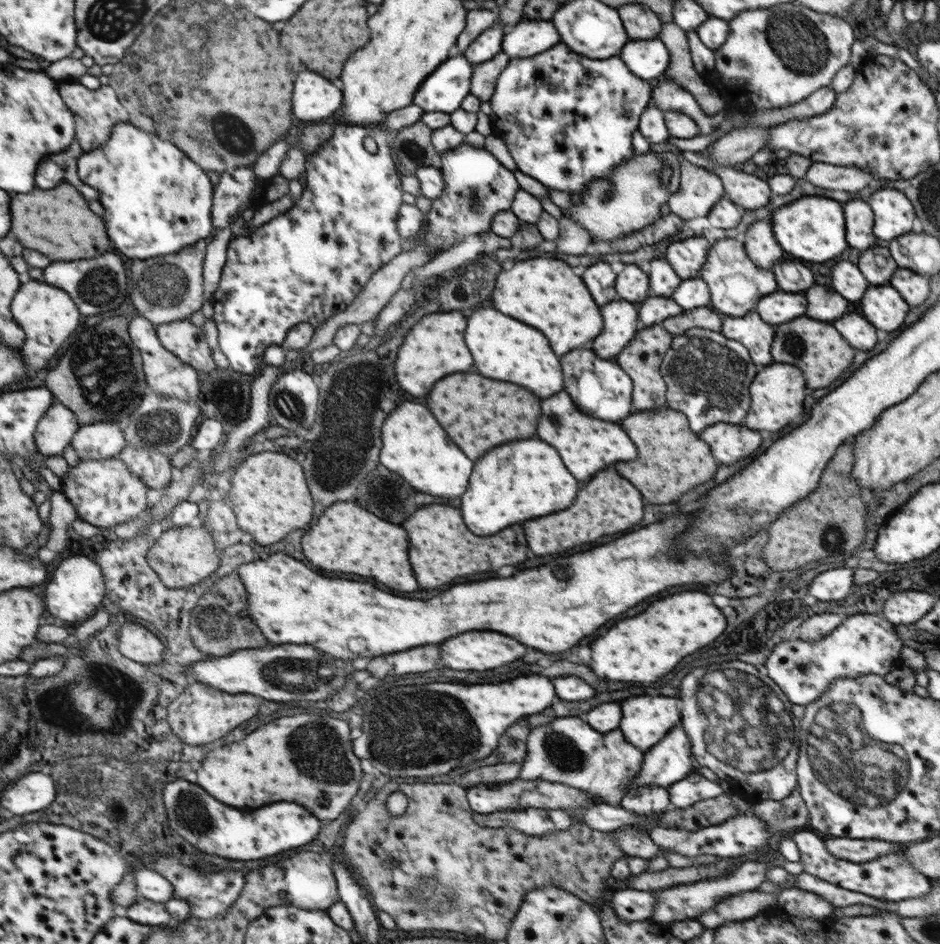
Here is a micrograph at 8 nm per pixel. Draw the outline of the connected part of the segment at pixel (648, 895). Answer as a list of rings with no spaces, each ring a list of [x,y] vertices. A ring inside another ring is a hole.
[[[634,889],[616,890],[611,893],[610,901],[614,913],[626,922],[650,920],[656,910],[657,896],[653,891]]]

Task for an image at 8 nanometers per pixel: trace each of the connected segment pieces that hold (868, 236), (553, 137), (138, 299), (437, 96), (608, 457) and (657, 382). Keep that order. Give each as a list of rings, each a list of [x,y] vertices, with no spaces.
[[[852,200],[844,206],[844,218],[846,218],[846,240],[852,248],[866,250],[876,244],[876,238],[872,234],[874,216],[866,202]]]
[[[560,42],[534,56],[510,59],[489,103],[491,116],[516,126],[493,126],[492,135],[504,138],[518,171],[552,190],[577,194],[595,178],[611,178],[619,164],[633,156],[632,135],[639,130],[640,115],[650,106],[651,95],[651,82],[636,76],[620,58],[590,60]]]
[[[199,240],[178,252],[133,260],[131,275],[135,285],[130,296],[140,315],[160,325],[188,320],[191,314],[204,309],[203,262],[207,243]]]
[[[454,53],[430,73],[412,103],[425,112],[457,111],[471,93],[473,67],[462,54]]]
[[[558,392],[556,396],[542,402],[538,436],[560,452],[566,468],[574,474],[576,480],[590,480],[598,470],[606,468],[608,464],[628,462],[636,458],[636,446],[620,426],[582,414],[566,392]]]
[[[661,324],[649,327],[641,327],[633,338],[615,357],[618,363],[628,376],[633,380],[632,404],[638,410],[648,410],[666,404],[664,394],[667,391],[667,384],[664,382],[660,372],[664,355],[672,344],[674,335],[670,334]]]

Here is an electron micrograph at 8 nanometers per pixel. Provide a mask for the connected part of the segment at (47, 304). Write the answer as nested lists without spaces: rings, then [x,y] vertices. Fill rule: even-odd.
[[[28,282],[22,284],[10,303],[10,310],[20,328],[25,332],[25,343],[21,348],[23,360],[28,361],[29,375],[21,380],[21,384],[28,380],[36,380],[38,371],[46,368],[46,362],[56,354],[60,344],[78,328],[80,324],[80,309],[77,303],[65,290],[42,284],[42,282]]]

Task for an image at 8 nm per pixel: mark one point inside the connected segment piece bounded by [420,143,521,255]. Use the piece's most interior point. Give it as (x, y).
(477, 187)

